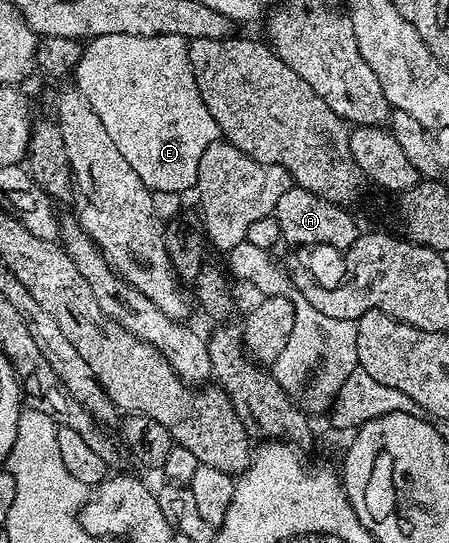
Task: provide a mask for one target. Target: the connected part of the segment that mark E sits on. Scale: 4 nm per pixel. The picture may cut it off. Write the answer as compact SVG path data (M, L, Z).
M112 33L104 37L96 37L85 44L82 60L75 67L72 74L76 88L88 101L88 105L95 110L96 116L104 123L108 129L108 134L116 143L116 149L120 149L121 156L128 161L128 165L136 171L137 176L147 186L150 192L156 192L160 187L180 187L183 192L189 192L186 183L190 183L193 188L198 185L198 170L200 169L200 157L204 157L204 151L213 143L219 142L220 132L212 113L208 113L208 105L204 105L204 97L200 97L200 89L196 85L196 77L192 73L190 64L190 44L184 37L175 35L161 35L160 37L132 37L124 33Z

